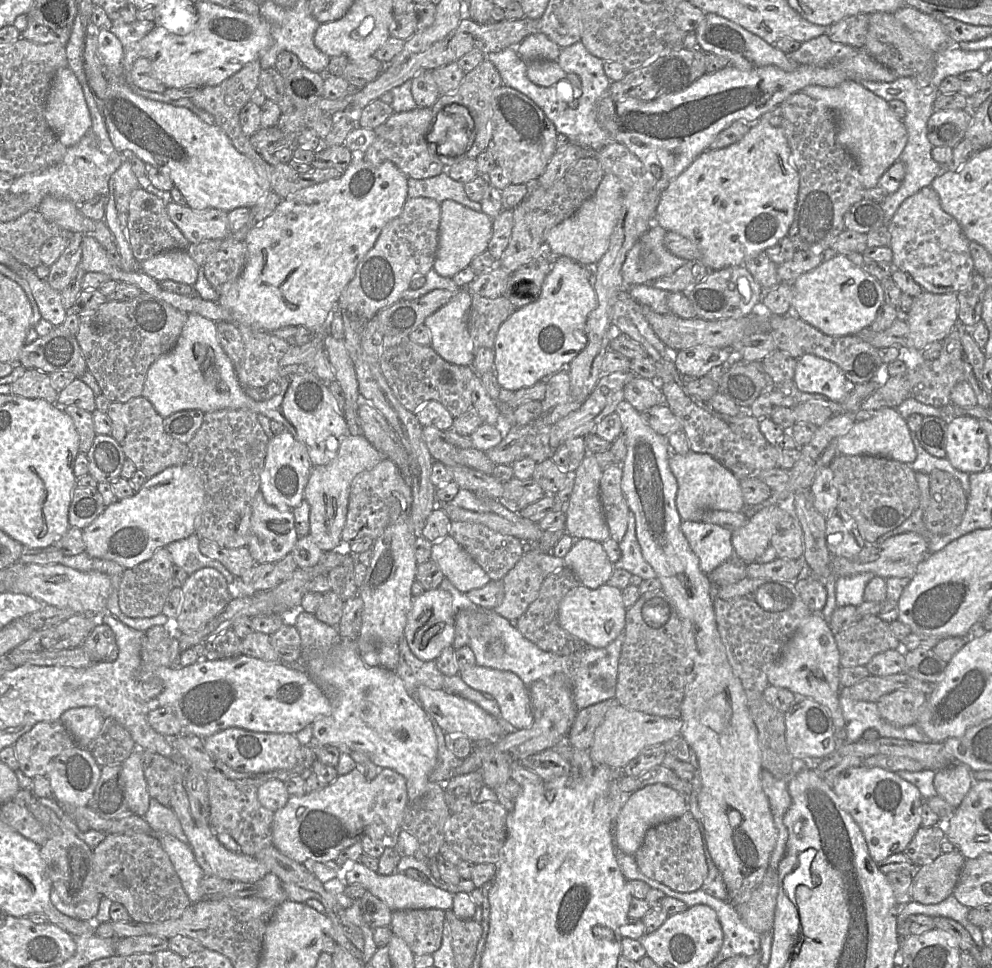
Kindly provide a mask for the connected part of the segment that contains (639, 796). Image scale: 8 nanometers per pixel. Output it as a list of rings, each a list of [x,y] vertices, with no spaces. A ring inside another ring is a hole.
[[[652,784],[631,792],[623,805],[615,826],[615,844],[624,853],[634,856],[643,843],[647,830],[657,824],[678,818],[688,811],[683,797],[665,784]]]

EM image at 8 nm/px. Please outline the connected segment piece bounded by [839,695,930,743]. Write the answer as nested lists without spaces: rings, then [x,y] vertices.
[[[839,696],[845,722],[846,742],[858,742],[868,729],[878,731],[882,738],[896,738],[915,742],[930,742],[917,725],[893,726],[881,718],[876,702],[855,701]]]

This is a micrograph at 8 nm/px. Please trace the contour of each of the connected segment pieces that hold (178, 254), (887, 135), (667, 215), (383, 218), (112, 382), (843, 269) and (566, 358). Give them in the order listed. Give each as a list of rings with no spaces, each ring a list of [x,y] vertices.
[[[184,250],[163,251],[140,263],[140,270],[154,280],[173,280],[193,286],[199,266]]]
[[[847,80],[835,87],[810,85],[802,90],[809,97],[822,101],[837,117],[837,141],[855,159],[861,183],[865,189],[878,186],[883,173],[896,161],[907,142],[903,120],[890,109],[886,100],[863,87],[859,82]]]
[[[758,120],[739,142],[726,148],[704,151],[673,179],[660,195],[654,223],[694,242],[699,249],[699,259],[711,271],[743,266],[749,258],[787,237],[798,192],[799,176],[791,163],[791,151],[783,129]]]
[[[353,151],[353,160],[340,178],[328,180],[324,183],[304,188],[290,197],[282,200],[274,212],[260,224],[251,229],[244,239],[247,247],[247,263],[240,277],[225,292],[219,294],[218,304],[229,310],[236,324],[247,324],[260,330],[272,332],[285,326],[304,326],[314,333],[321,332],[328,316],[332,317],[338,299],[346,286],[355,276],[356,267],[367,252],[374,246],[384,227],[402,211],[407,196],[408,177],[395,164],[384,161],[379,165],[372,165],[364,160],[363,152]]]
[[[142,292],[130,301],[107,301],[95,311],[78,315],[79,330],[75,336],[87,370],[111,402],[126,403],[142,396],[150,366],[174,348],[189,314]]]
[[[845,255],[826,257],[820,265],[800,275],[792,284],[791,312],[828,336],[857,335],[872,324],[878,309],[884,303],[884,292],[880,281],[853,264]]]
[[[566,256],[554,258],[539,298],[515,310],[498,329],[493,351],[494,374],[499,385],[515,392],[566,369],[587,345],[586,321],[596,305],[587,268]]]

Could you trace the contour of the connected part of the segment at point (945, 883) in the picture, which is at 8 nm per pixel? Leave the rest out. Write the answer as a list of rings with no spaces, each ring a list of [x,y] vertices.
[[[961,852],[942,853],[931,863],[920,866],[913,876],[912,900],[922,904],[945,900],[953,893],[965,860]]]

